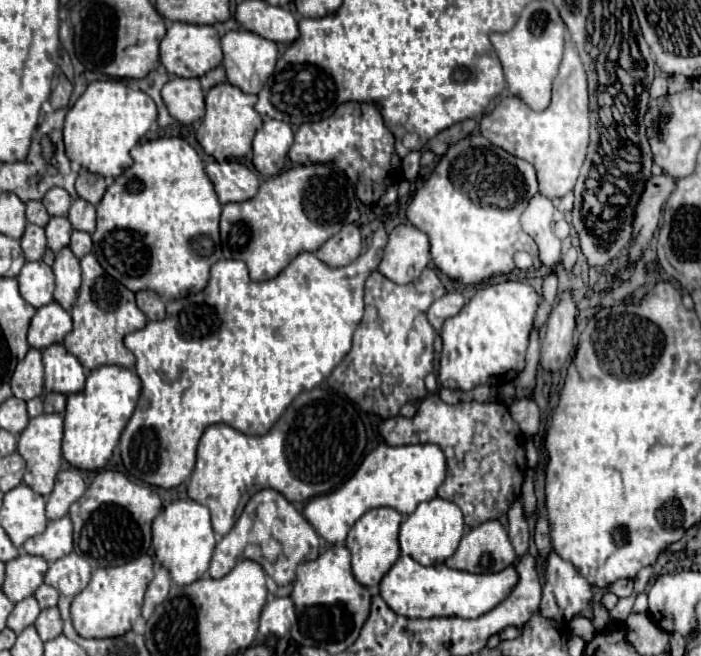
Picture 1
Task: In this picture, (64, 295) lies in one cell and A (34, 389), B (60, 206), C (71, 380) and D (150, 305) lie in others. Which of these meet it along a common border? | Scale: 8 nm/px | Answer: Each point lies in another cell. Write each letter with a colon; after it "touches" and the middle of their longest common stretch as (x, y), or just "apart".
A: apart
B: apart
C: apart
D: apart

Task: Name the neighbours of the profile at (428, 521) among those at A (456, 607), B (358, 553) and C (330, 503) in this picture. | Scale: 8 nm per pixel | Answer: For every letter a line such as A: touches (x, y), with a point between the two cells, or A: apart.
A: touches (420, 562)
B: touches (398, 535)
C: touches (418, 505)

